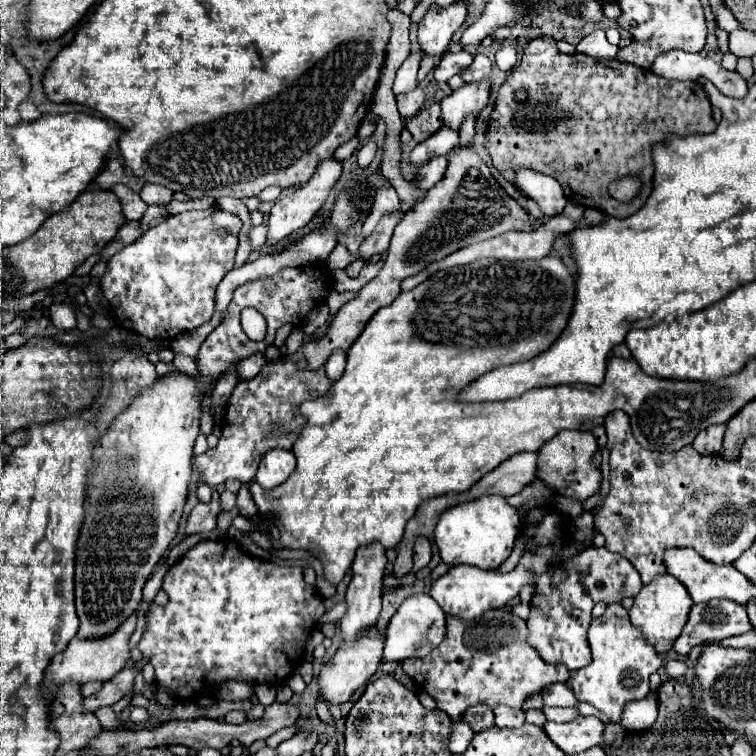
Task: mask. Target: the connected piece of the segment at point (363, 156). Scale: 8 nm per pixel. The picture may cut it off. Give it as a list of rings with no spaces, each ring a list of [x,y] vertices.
[[[366,143],[366,145],[358,151],[358,165],[360,165],[362,169],[370,167],[374,155],[376,155],[376,143]]]

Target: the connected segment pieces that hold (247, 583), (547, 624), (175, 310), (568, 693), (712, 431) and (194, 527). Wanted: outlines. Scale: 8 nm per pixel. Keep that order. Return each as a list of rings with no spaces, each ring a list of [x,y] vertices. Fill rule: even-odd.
[[[222,539],[222,541],[200,541],[196,543],[176,565],[170,567],[170,571],[164,575],[164,583],[162,583],[162,589],[168,593],[170,601],[168,605],[160,607],[160,605],[152,605],[150,607],[150,617],[148,617],[148,629],[140,641],[140,651],[142,655],[150,657],[150,663],[154,665],[156,669],[156,681],[158,681],[158,687],[164,689],[164,691],[172,691],[174,697],[186,701],[188,699],[194,699],[196,697],[196,689],[202,689],[202,687],[214,687],[214,685],[220,685],[228,679],[236,679],[236,681],[246,681],[246,683],[286,683],[288,675],[294,671],[296,667],[296,661],[300,665],[302,661],[302,653],[304,653],[304,645],[306,645],[306,639],[316,623],[316,619],[320,619],[326,611],[324,607],[324,601],[322,601],[322,595],[304,583],[304,571],[302,567],[282,567],[282,565],[276,565],[276,563],[270,563],[270,561],[262,561],[258,557],[252,557],[248,555],[236,541],[232,539]]]
[[[588,547],[576,557],[564,561],[564,575],[552,571],[552,575],[540,575],[536,583],[536,595],[530,601],[530,615],[526,619],[530,645],[548,663],[562,663],[570,671],[578,671],[592,661],[586,631],[592,621],[592,607],[598,601],[616,603],[628,595],[636,595],[642,587],[640,575],[624,559],[608,551],[606,547]]]
[[[210,207],[206,211],[184,211],[178,215],[168,215],[156,227],[142,233],[132,245],[124,247],[108,261],[106,273],[100,281],[102,293],[114,309],[114,317],[128,331],[132,329],[134,333],[156,341],[172,341],[178,335],[206,323],[214,313],[214,295],[218,283],[234,267],[240,227],[242,221],[234,213]],[[216,229],[228,229],[230,235],[220,237],[218,233],[214,233]]]
[[[554,683],[542,691],[546,707],[576,707],[578,699],[566,683]]]
[[[710,425],[708,429],[700,431],[698,437],[694,439],[694,449],[700,455],[718,455],[722,449],[722,437],[724,437],[724,429],[726,425]]]
[[[214,491],[212,493],[212,501],[210,503],[198,503],[186,523],[186,535],[194,535],[194,533],[202,533],[202,531],[212,531],[216,527],[218,515],[222,513],[220,507],[220,495]]]

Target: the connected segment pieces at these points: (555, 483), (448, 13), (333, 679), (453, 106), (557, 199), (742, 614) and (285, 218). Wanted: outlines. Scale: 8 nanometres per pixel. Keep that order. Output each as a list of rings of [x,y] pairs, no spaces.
[[[560,431],[548,443],[544,443],[538,451],[540,455],[540,471],[536,471],[536,479],[540,479],[546,487],[558,491],[564,497],[584,503],[588,497],[596,495],[600,489],[600,469],[592,463],[598,451],[598,443],[588,431]]]
[[[466,1],[448,7],[430,7],[418,25],[418,45],[426,55],[442,55],[452,35],[462,27],[468,15]]]
[[[372,625],[372,631],[368,631],[368,635],[360,635],[360,639],[356,639],[356,643],[342,643],[340,649],[336,651],[336,655],[324,665],[322,673],[320,673],[320,695],[318,699],[340,705],[344,701],[348,701],[352,697],[352,693],[360,687],[364,687],[370,677],[378,671],[380,663],[382,663],[382,651],[384,651],[384,637],[382,633],[378,633],[378,627]]]
[[[484,79],[484,83],[466,83],[454,95],[446,97],[442,105],[442,117],[444,123],[458,129],[462,125],[462,119],[468,113],[480,113],[480,109],[486,107],[490,99],[490,79]]]
[[[520,169],[516,173],[516,187],[526,197],[532,197],[540,205],[546,217],[560,215],[566,207],[566,195],[560,183],[550,175],[542,175],[530,169]]]
[[[712,599],[692,607],[690,619],[674,643],[674,651],[688,655],[694,645],[716,643],[748,631],[752,631],[752,623],[744,605],[730,599]]]
[[[328,159],[328,161],[322,161],[320,163],[320,167],[314,171],[314,175],[312,175],[312,179],[306,183],[306,185],[302,185],[302,187],[298,187],[296,191],[292,191],[292,193],[284,193],[276,203],[274,203],[274,207],[272,207],[272,211],[270,211],[270,219],[268,219],[268,245],[278,245],[278,243],[282,243],[284,241],[284,237],[288,237],[290,233],[294,233],[294,231],[298,231],[300,227],[304,227],[314,215],[316,215],[316,211],[324,205],[324,201],[326,201],[326,197],[328,197],[328,193],[330,193],[330,189],[336,185],[336,181],[340,179],[340,175],[342,175],[342,163],[340,161],[336,161],[336,159]]]

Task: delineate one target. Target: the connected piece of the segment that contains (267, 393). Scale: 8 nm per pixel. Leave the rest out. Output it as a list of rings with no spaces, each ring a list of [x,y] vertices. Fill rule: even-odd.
[[[280,359],[276,363],[266,363],[262,371],[250,379],[240,381],[226,405],[222,437],[214,449],[196,457],[200,477],[210,487],[224,483],[226,479],[238,479],[240,483],[250,483],[258,471],[260,459],[272,449],[292,451],[306,419],[300,417],[300,403],[326,395],[330,389],[330,379],[324,369],[310,371],[302,369],[292,361]]]

